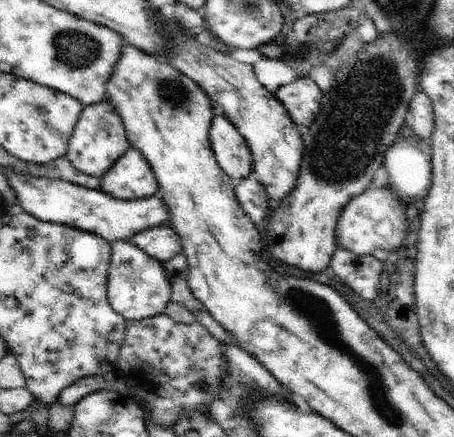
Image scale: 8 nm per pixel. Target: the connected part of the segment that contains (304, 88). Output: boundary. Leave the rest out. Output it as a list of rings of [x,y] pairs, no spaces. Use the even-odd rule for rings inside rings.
[[[308,76],[282,85],[274,94],[302,131],[308,128],[321,113],[320,99],[324,92]]]

